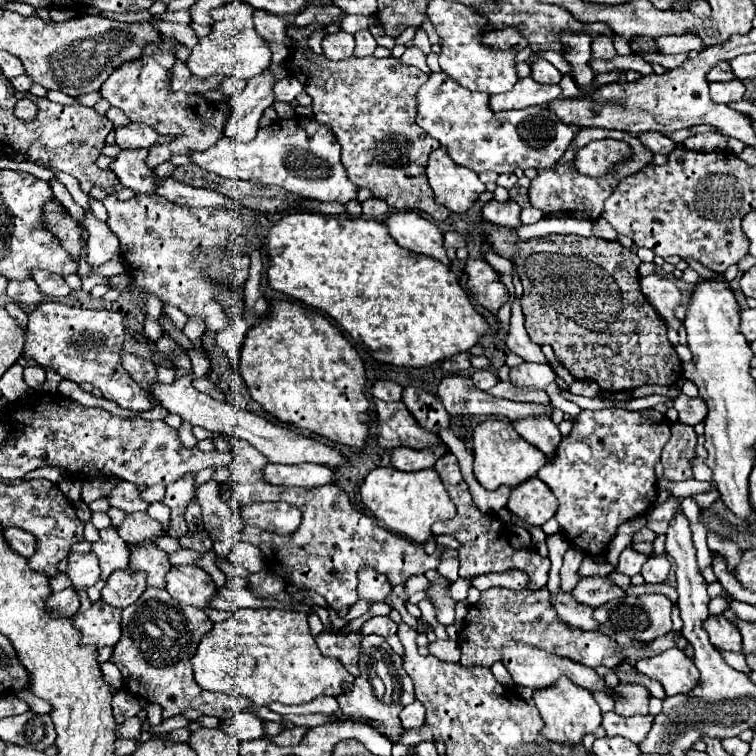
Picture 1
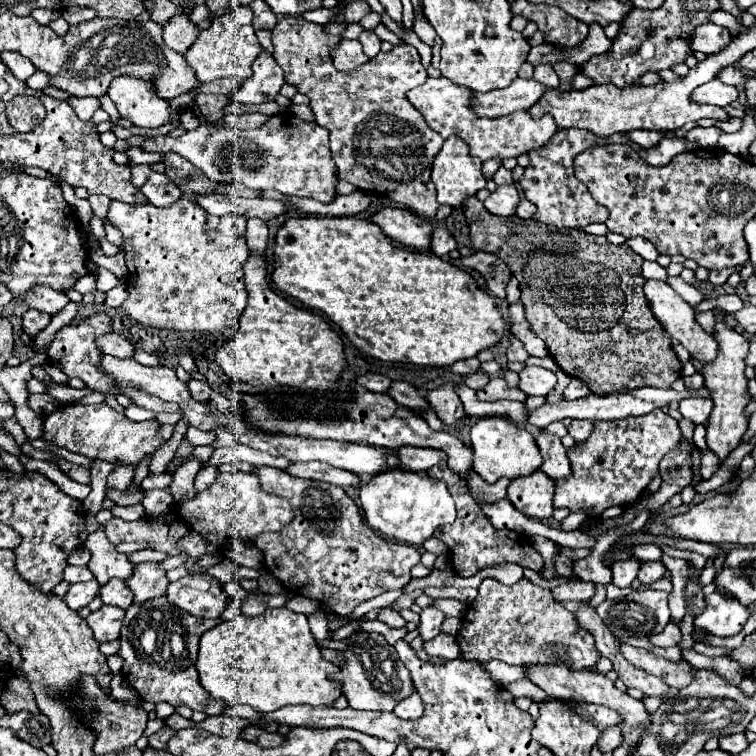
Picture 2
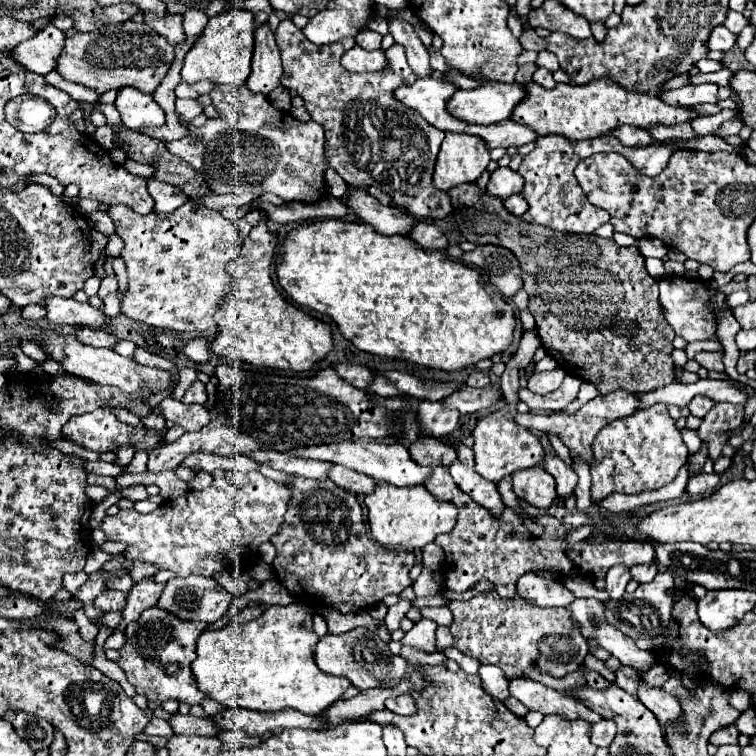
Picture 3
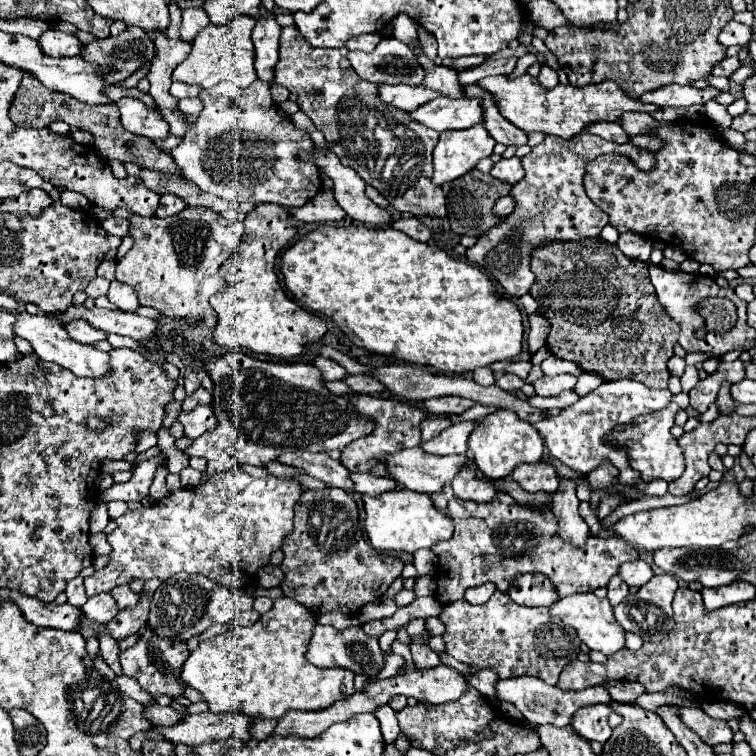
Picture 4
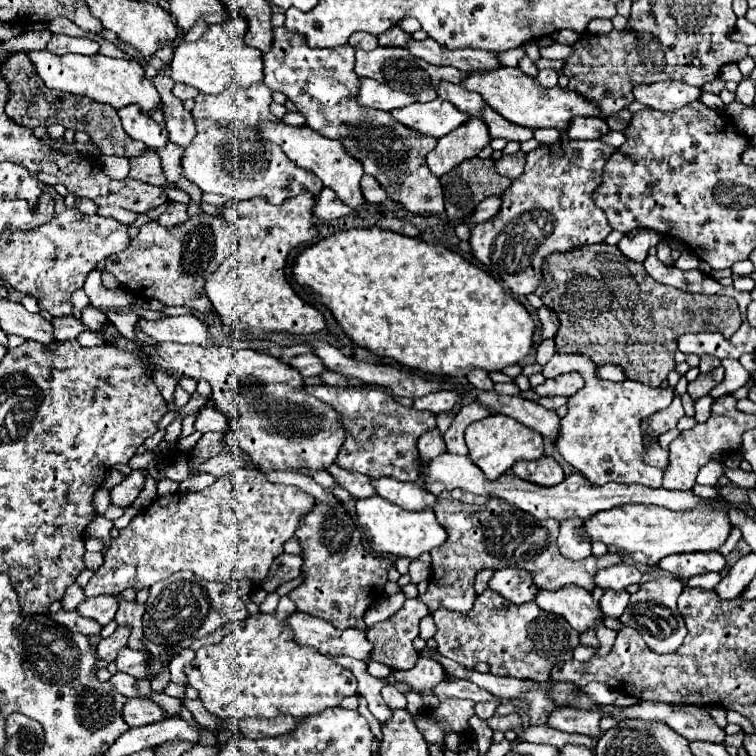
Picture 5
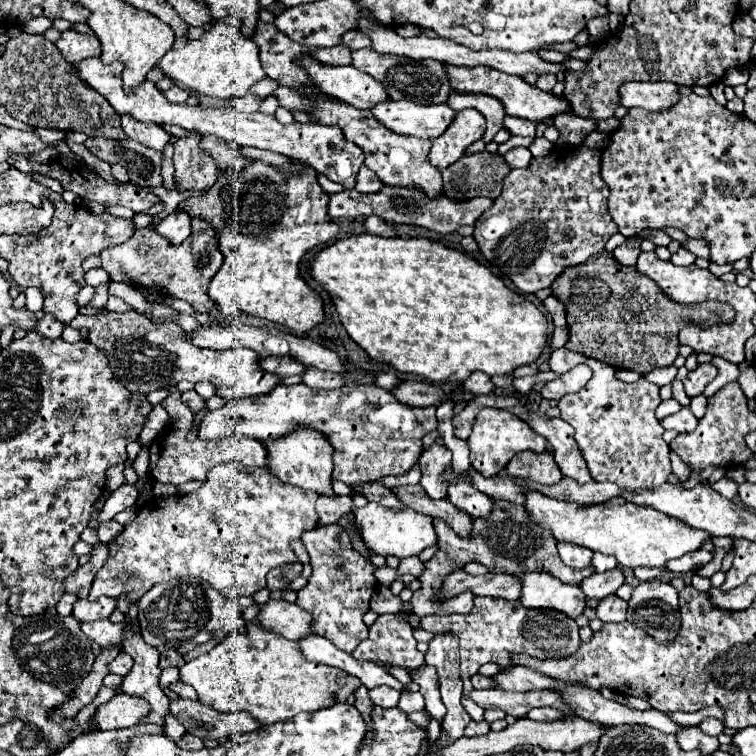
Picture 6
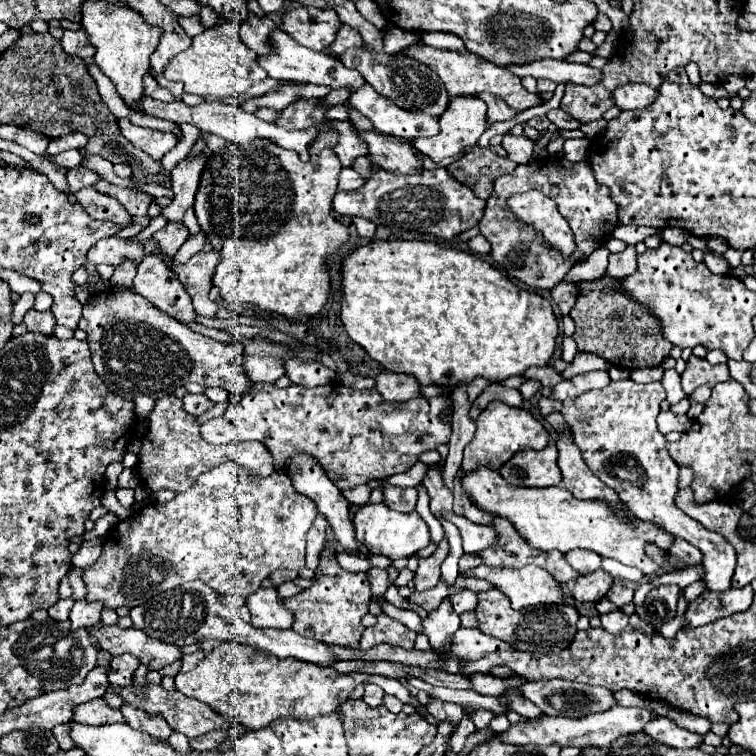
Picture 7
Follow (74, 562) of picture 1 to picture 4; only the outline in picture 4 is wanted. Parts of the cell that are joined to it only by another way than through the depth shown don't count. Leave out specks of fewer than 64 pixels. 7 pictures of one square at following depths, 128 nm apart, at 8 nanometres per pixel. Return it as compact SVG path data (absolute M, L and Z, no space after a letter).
M76 576L74 580L70 580L70 582L66 584L66 596L68 596L68 602L70 602L72 606L76 606L76 608L82 608L82 604L88 600L82 582L84 582L84 580L82 580L80 576Z

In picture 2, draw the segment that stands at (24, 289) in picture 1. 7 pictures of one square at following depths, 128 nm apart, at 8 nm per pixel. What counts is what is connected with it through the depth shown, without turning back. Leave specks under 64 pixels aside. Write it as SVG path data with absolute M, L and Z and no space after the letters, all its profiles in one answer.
M36 286L28 292L28 296L24 298L24 302L28 304L28 308L36 308L40 312L46 312L50 316L58 314L64 310L64 306L70 302L66 294L56 292L48 286Z

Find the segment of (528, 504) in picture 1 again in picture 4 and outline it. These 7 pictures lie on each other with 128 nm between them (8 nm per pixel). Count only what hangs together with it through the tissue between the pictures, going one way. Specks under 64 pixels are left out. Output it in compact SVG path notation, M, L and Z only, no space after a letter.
M546 462L538 464L520 464L512 472L512 480L516 480L528 492L556 492L558 490L558 468Z

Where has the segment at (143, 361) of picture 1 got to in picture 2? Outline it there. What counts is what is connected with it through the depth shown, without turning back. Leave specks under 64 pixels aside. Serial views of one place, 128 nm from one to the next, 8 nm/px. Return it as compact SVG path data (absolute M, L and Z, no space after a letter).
M114 332L98 336L96 346L100 348L100 352L118 356L118 358L130 358L134 352L134 346L128 342L128 338L124 338L122 334L114 334Z

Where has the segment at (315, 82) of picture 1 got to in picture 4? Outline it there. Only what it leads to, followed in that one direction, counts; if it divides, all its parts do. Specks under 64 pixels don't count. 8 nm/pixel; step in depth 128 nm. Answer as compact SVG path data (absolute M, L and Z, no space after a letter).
M296 26L282 28L280 58L276 64L276 78L272 82L298 96L300 110L324 134L340 162L354 168L366 184L378 188L392 208L416 218L446 216L444 192L430 180L432 150L440 134L414 122L408 112L380 102L378 84L362 80L350 68L348 48L312 48L304 36L300 36Z

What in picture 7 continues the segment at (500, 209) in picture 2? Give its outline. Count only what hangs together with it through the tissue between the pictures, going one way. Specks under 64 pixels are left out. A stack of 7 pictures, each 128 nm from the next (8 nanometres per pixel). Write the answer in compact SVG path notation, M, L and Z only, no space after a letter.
M510 132L504 134L504 140L502 140L502 148L508 152L508 158L514 160L516 164L528 164L528 160L532 160L532 148L534 148L534 142L530 138L526 138L524 134L522 136L514 136Z

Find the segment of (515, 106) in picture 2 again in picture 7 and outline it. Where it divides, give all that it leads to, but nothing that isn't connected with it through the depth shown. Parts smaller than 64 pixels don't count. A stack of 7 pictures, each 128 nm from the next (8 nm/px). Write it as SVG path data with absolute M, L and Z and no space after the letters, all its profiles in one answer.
M370 84L350 94L350 106L358 110L362 116L372 120L378 132L402 138L418 138L418 136L434 136L438 132L438 118L426 114L414 114L398 108L388 98L380 96Z

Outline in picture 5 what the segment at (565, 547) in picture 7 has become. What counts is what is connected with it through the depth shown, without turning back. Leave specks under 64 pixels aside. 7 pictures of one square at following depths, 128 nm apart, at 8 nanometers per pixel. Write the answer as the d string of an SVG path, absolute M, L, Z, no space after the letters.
M622 504L620 508L604 510L592 516L592 520L584 520L584 524L576 530L580 536L586 536L590 542L604 542L606 546L612 546L620 554L628 554L634 564L640 566L656 566L664 556L672 554L682 554L682 552L708 552L708 550L718 550L724 540L730 534L730 522L726 516L724 506L722 508L694 508L686 512L674 512L662 506L652 506L652 504Z

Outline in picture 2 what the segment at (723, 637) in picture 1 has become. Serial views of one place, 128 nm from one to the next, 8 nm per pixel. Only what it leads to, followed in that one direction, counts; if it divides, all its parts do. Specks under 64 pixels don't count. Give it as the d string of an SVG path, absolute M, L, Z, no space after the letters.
M714 592L706 600L708 600L708 604L704 606L704 612L700 616L696 616L694 626L708 630L714 636L738 634L752 614L752 610L748 606L740 604L732 594Z

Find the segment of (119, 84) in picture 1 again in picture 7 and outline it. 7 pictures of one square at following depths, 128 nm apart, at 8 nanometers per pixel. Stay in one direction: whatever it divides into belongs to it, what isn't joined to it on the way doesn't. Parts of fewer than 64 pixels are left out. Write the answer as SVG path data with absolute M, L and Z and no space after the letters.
M128 118L118 120L118 128L132 146L136 146L142 152L146 152L148 156L152 156L152 160L160 160L168 150L172 150L178 144L176 134L160 132L160 130L152 130L152 128L140 128L140 126L134 126L132 122L128 122Z

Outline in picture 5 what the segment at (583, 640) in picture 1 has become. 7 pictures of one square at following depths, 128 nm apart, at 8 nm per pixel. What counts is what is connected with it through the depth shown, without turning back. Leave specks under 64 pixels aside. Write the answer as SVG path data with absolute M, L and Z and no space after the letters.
M484 590L470 612L458 614L450 610L436 610L434 614L438 652L464 668L472 670L478 662L486 662L496 676L550 680L550 670L558 662L572 660L572 650L580 644L578 632L556 614L540 610L536 604L512 604L500 598L496 592Z

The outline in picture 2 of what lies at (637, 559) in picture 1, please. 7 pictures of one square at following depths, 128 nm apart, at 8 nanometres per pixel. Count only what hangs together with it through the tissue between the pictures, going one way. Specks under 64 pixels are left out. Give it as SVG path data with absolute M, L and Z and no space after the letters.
M620 560L620 564L612 564L612 584L618 588L628 588L636 578L638 568L638 560Z

